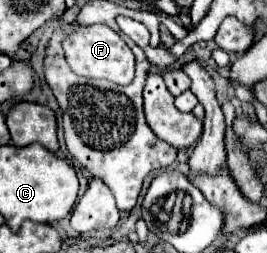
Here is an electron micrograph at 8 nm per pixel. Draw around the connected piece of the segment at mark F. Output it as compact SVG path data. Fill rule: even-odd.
M95 24L89 28L79 28L79 32L65 38L62 46L67 62L71 64L73 72L77 72L79 76L105 78L124 85L129 84L134 78L135 56L131 48L125 44L125 40L109 26Z

